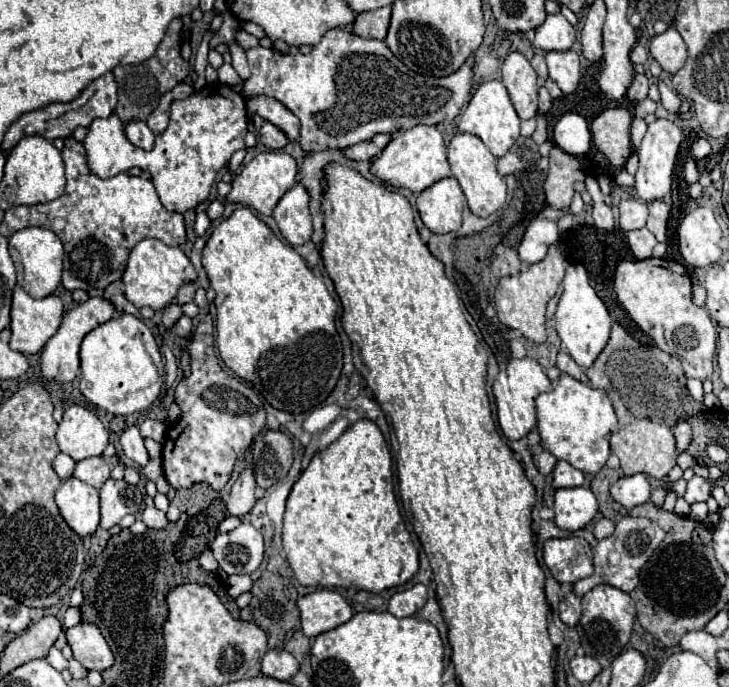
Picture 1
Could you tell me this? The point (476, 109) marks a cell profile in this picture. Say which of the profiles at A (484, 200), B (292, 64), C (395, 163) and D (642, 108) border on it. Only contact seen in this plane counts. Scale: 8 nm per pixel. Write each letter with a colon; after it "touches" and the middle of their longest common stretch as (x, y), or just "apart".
A: touches (480, 139)
B: touches (463, 107)
C: apart
D: apart

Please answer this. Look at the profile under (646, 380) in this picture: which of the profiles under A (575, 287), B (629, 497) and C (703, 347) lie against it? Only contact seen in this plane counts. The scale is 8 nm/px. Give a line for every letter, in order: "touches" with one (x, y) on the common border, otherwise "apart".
A: touches (598, 354)
B: touches (637, 473)
C: touches (674, 355)

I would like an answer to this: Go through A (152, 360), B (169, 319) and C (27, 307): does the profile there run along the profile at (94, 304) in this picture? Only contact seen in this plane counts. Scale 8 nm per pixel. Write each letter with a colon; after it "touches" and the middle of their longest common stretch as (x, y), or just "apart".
A: touches (82, 340)
B: apart
C: touches (53, 333)

